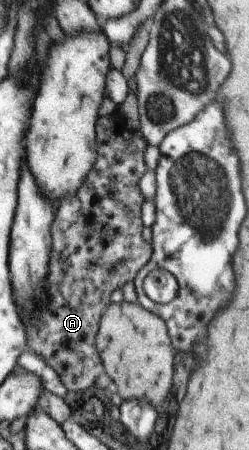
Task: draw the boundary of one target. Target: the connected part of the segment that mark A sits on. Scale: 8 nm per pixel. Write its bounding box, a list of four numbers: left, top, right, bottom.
[20,115,152,392]

